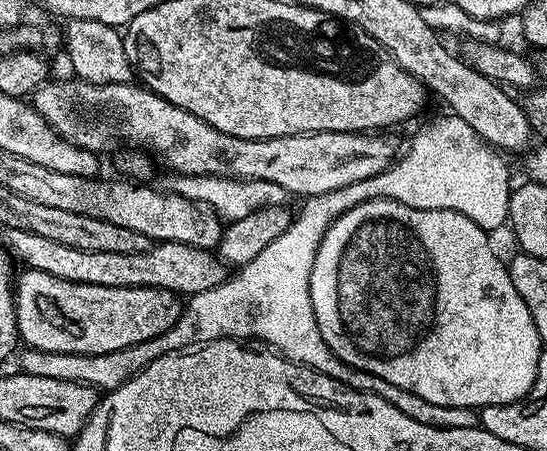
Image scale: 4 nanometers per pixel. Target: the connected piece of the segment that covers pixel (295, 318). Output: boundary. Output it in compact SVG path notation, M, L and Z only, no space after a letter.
M453 113L445 114L434 118L430 125L420 128L408 151L395 158L382 173L368 177L367 180L356 181L353 185L344 185L344 189L336 189L332 193L309 196L298 215L296 211L291 218L288 229L284 229L284 233L280 233L280 237L276 237L276 241L272 241L268 249L264 249L252 262L245 263L240 268L239 275L242 276L239 279L227 278L225 283L204 293L189 296L182 308L180 321L176 321L176 325L172 325L168 333L160 333L160 337L152 337L152 341L140 341L140 345L132 345L128 349L116 349L116 353L99 355L48 353L35 347L26 347L17 352L17 370L32 377L56 377L60 381L86 383L105 393L124 385L124 381L140 373L140 369L144 369L161 355L173 355L217 339L241 339L257 341L277 351L283 359L311 367L352 389L384 397L384 401L396 405L400 413L408 413L412 421L452 429L479 426L480 415L473 407L432 405L432 401L424 401L424 397L416 397L416 393L408 393L408 389L400 389L389 381L384 381L384 377L376 377L342 363L340 357L336 357L336 353L328 349L324 337L320 337L310 296L312 261L316 261L319 241L332 221L336 221L336 217L340 217L348 209L356 209L356 205L364 205L364 201L388 199L416 209L462 212L488 233L505 226L509 218L507 207L512 190L510 173L503 160L505 158L483 142L462 117Z

